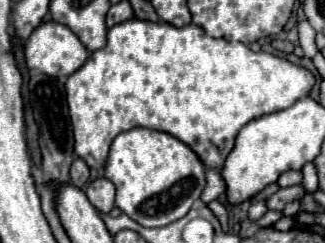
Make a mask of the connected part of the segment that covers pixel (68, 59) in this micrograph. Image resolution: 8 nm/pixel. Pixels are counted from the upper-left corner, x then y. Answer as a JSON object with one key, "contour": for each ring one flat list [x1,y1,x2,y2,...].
{"contour":[[41,23,25,45,25,61,29,69,37,69,49,77,61,77,75,73,89,53,77,35,61,23]]}

